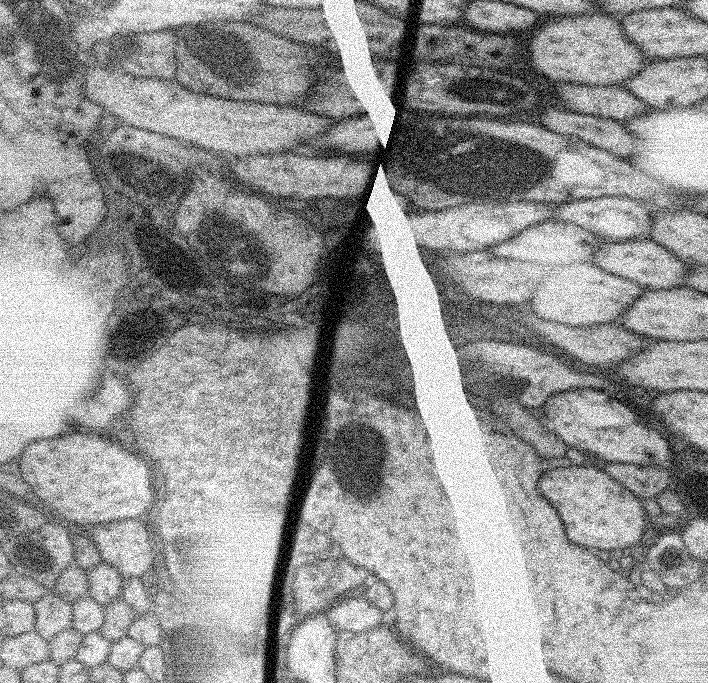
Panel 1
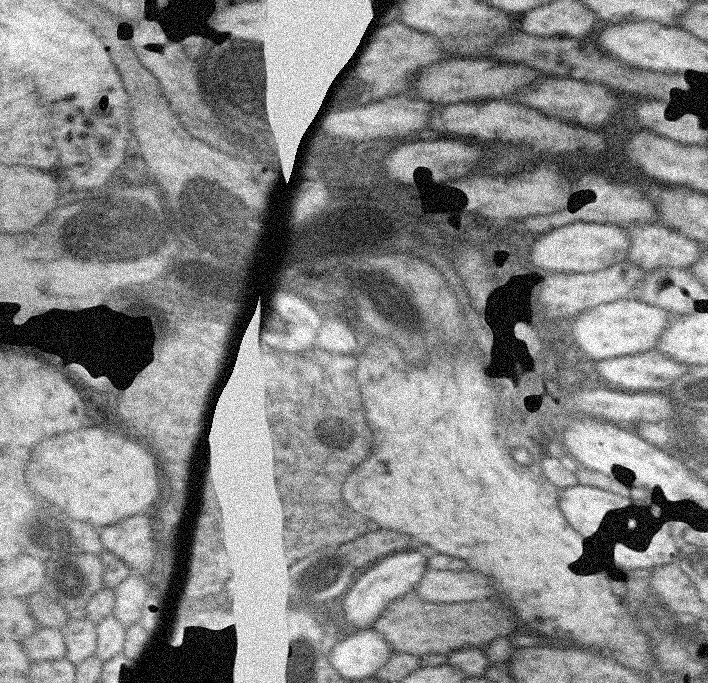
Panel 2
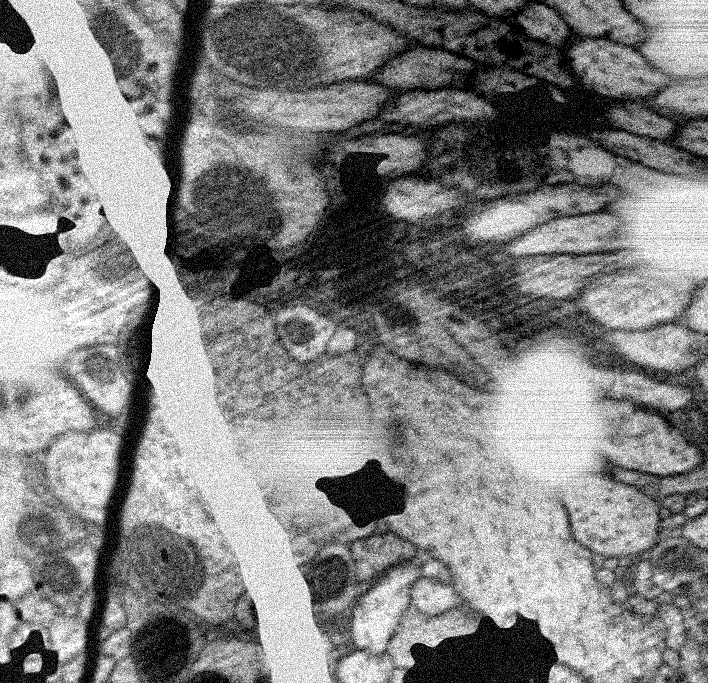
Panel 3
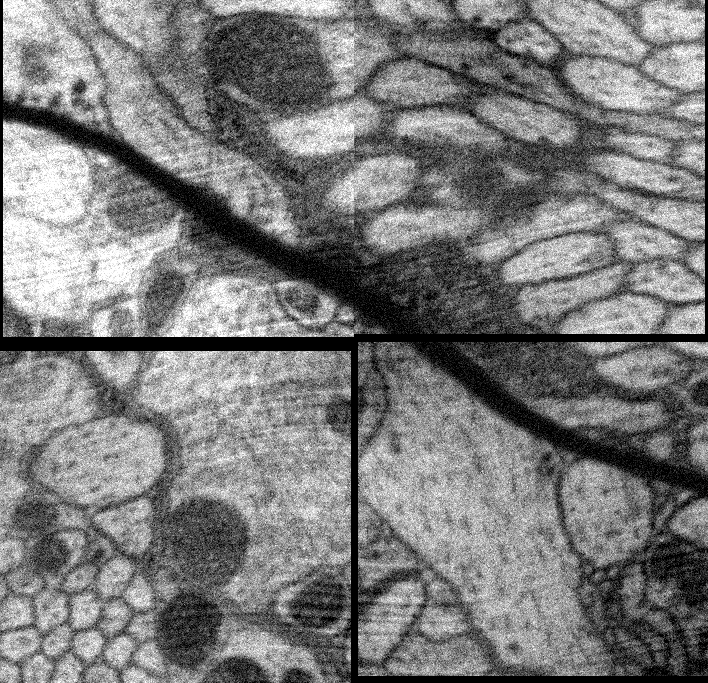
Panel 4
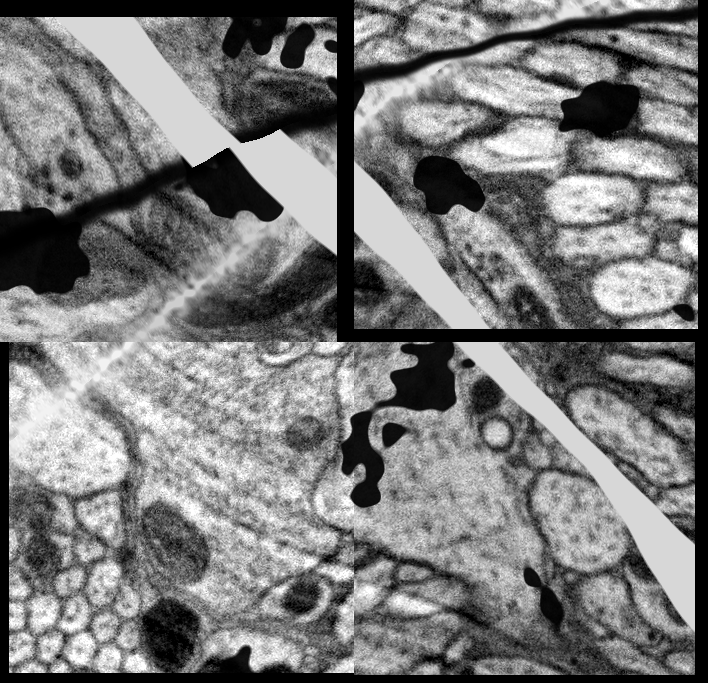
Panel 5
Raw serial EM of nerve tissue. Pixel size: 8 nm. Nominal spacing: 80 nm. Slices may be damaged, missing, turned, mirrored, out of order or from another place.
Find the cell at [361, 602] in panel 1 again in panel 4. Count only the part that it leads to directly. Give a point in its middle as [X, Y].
[440, 621]

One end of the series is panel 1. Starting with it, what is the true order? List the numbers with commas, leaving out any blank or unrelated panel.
1, 3, 4, 2, 5

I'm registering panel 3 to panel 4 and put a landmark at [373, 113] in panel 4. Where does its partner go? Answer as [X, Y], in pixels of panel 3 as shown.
[403, 98]

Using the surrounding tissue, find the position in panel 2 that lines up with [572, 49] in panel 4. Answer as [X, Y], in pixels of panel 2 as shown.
[596, 13]

